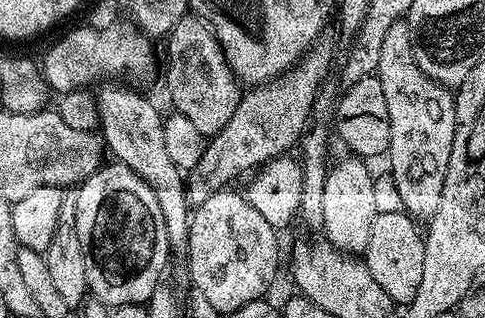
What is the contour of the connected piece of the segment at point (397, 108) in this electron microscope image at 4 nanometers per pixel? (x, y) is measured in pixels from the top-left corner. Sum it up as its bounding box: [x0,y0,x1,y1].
[376,20,456,219]

